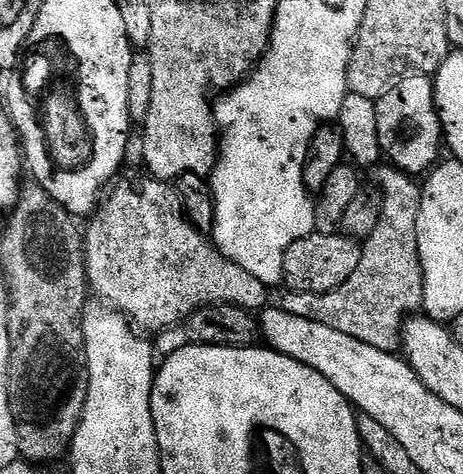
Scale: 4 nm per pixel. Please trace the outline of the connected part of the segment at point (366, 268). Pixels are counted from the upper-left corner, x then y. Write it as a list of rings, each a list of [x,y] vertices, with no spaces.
[[[398,167],[380,168],[376,169],[378,172],[375,184],[381,193],[381,220],[375,226],[373,233],[364,237],[359,266],[355,266],[355,274],[351,274],[347,282],[343,282],[330,292],[286,291],[283,307],[286,312],[296,316],[323,322],[343,334],[351,334],[351,338],[359,338],[359,342],[367,342],[367,346],[375,346],[375,350],[396,353],[401,343],[401,330],[405,327],[407,317],[422,307],[423,266],[417,245],[422,185],[408,172],[402,172]]]

